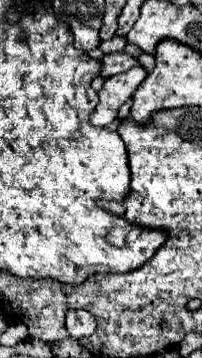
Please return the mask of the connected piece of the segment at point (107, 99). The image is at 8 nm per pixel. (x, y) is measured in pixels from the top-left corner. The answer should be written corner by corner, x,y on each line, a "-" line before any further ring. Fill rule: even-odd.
135,66
127,72
107,78
103,88
99,90
99,106
91,114
91,124
109,126
117,118
119,108
133,96
133,92
145,80
145,76
147,72
141,66

